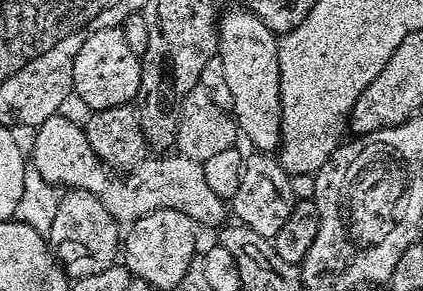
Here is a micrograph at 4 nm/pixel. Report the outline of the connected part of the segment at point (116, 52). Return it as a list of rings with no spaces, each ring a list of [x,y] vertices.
[[[121,28],[101,29],[96,35],[88,35],[84,47],[76,51],[76,63],[72,63],[72,93],[87,105],[87,110],[131,104],[138,96],[141,82],[141,60],[136,51],[128,47],[128,39],[124,39]]]

